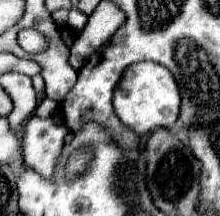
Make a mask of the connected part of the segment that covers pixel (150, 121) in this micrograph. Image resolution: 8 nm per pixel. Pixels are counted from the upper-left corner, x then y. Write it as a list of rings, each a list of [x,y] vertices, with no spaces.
[[[150,60],[128,66],[114,94],[114,110],[118,118],[140,136],[150,134],[156,128],[172,128],[180,112],[180,90],[172,72]]]

